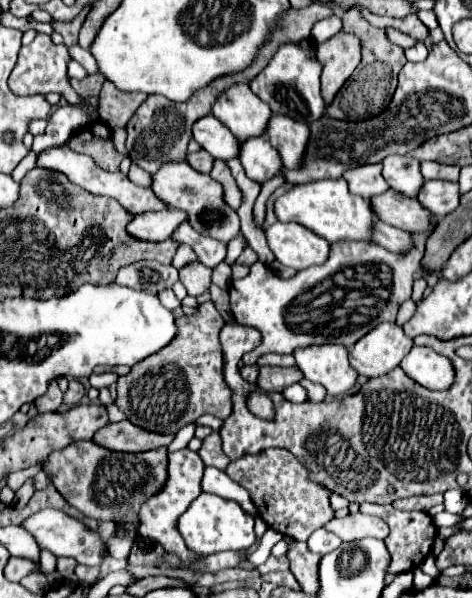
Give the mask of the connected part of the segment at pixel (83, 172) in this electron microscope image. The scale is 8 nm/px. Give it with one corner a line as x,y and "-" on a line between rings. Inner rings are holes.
50,147
46,151
42,151
38,155
38,167
44,167
44,169
54,169
54,171
60,171
64,173
72,183
76,183
78,187
84,187
88,193
92,195
106,195
106,197
112,197
116,199
130,215
140,215
140,213
148,213
148,211
162,211
166,209
168,205
166,203
160,203
160,199
156,199
154,191
148,189
148,187
138,187
134,185
128,177
124,177
120,171
118,173
110,173
110,171
104,171
100,169
92,157
88,155
82,155
82,153
76,153
68,147

